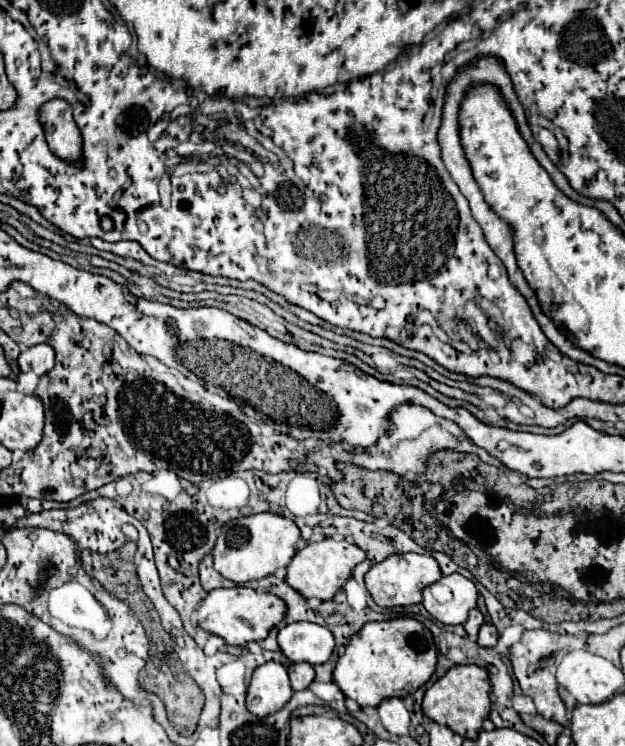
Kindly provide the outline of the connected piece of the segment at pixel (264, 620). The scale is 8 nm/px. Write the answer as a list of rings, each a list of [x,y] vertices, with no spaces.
[[[245,586],[215,588],[199,606],[199,626],[211,634],[221,636],[227,644],[245,646],[251,640],[265,640],[269,630],[281,624],[285,610],[285,602],[269,592],[255,592],[253,588]]]

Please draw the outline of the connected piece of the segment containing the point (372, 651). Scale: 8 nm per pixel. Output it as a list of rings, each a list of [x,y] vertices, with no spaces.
[[[401,616],[383,622],[367,622],[351,636],[345,654],[337,660],[333,680],[341,692],[359,706],[379,706],[385,698],[405,698],[423,686],[435,672],[437,654],[431,630],[417,618]]]

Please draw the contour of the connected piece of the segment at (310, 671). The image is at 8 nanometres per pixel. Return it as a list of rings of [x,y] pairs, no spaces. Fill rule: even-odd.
[[[307,662],[291,664],[289,666],[289,680],[293,690],[305,690],[315,680],[315,668]]]

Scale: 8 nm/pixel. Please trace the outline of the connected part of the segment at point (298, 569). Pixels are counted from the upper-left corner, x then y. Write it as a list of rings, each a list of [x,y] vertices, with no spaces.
[[[323,538],[321,542],[311,542],[305,548],[301,548],[291,564],[287,566],[287,584],[293,586],[297,592],[301,592],[305,598],[319,598],[319,600],[331,600],[337,590],[345,584],[345,580],[351,576],[353,568],[365,560],[365,552],[343,540]]]

